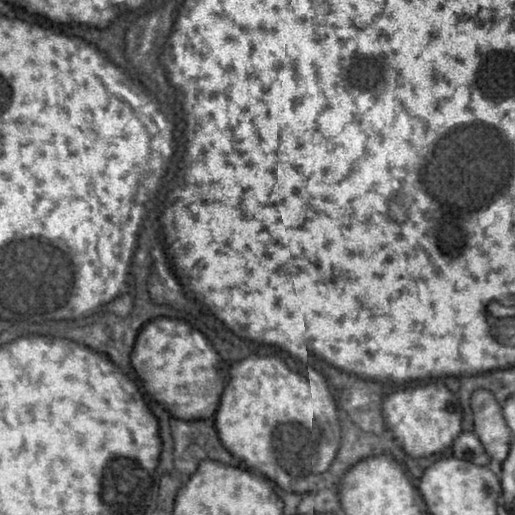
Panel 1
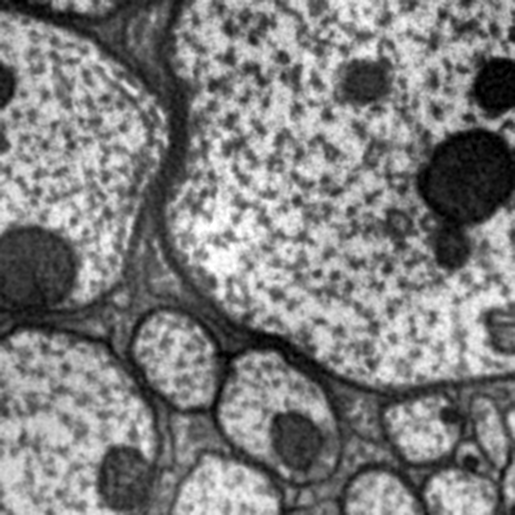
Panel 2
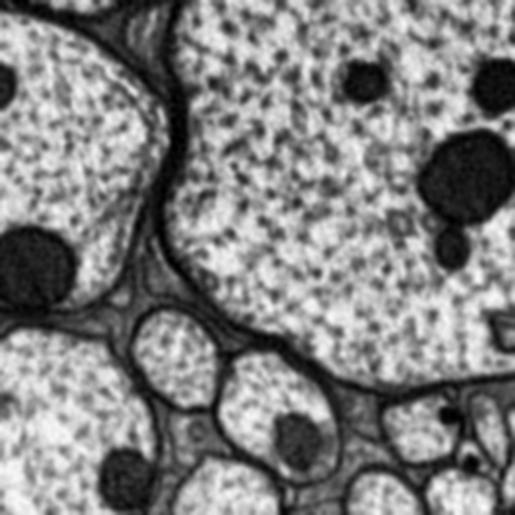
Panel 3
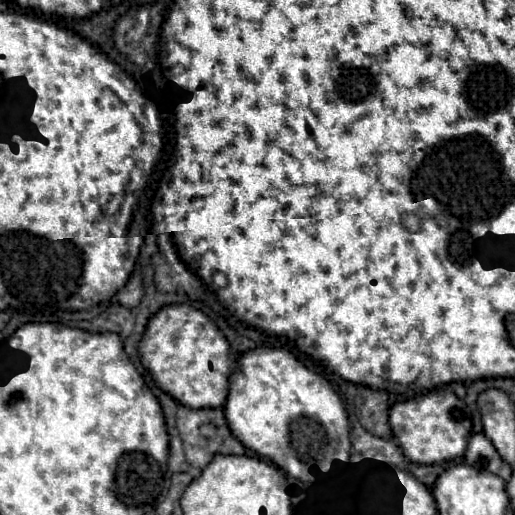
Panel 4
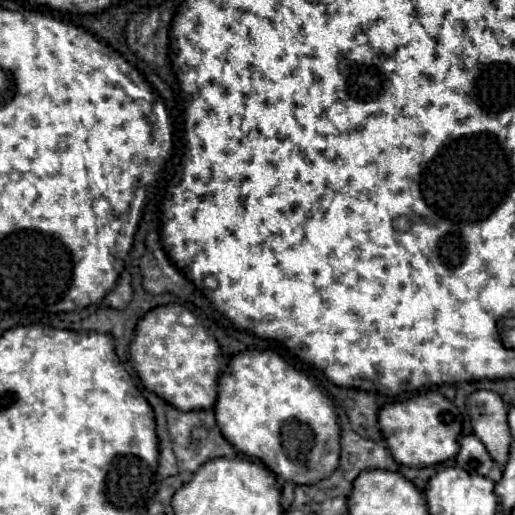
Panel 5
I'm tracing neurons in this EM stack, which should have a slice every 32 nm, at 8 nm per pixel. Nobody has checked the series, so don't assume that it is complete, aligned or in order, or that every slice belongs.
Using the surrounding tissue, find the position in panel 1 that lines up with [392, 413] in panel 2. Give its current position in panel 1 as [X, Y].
[392, 404]

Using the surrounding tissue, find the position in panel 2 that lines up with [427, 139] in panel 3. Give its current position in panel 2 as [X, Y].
[427, 139]

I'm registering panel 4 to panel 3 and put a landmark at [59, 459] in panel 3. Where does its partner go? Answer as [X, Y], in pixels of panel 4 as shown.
[69, 457]

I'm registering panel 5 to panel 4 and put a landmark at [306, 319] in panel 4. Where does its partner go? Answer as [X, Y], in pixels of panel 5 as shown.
[296, 321]

